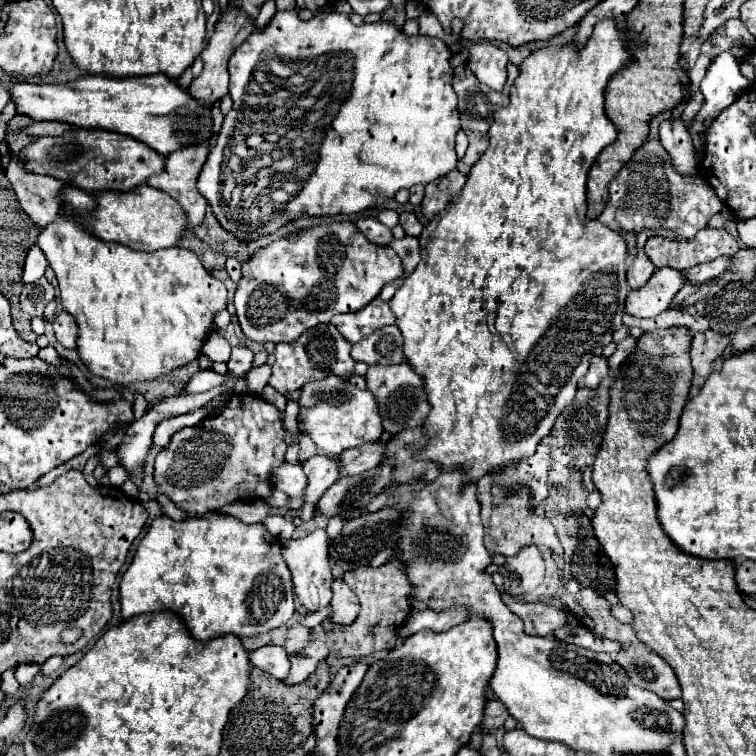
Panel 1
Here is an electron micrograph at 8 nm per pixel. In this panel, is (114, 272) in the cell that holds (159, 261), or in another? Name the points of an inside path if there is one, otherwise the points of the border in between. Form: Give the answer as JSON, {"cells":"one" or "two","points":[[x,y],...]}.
{"cells":"one","points":[[135,261]]}

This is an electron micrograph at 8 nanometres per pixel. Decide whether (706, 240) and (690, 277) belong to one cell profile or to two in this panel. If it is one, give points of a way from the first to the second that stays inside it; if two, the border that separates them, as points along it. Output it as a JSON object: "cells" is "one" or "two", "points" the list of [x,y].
{"cells":"two","points":[[682,270],[695,267],[695,265],[698,264],[703,264],[718,259],[719,257],[731,258]]}

